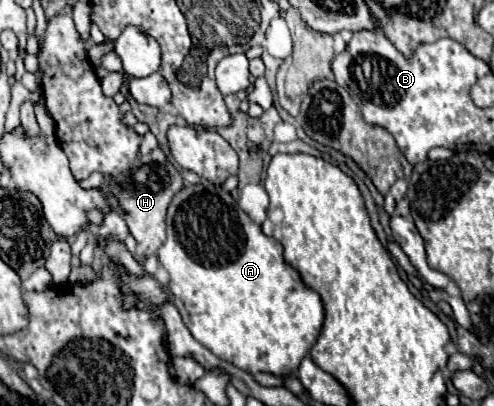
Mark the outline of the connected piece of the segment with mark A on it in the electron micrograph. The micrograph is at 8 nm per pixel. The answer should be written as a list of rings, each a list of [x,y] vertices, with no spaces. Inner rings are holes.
[[[211,182],[185,186],[177,192],[167,212],[167,240],[157,256],[169,272],[173,302],[199,344],[223,362],[251,374],[269,372],[289,376],[297,372],[323,326],[325,310],[321,296],[303,284],[299,272],[283,260],[283,246],[275,238],[265,236],[261,226],[247,218],[229,192],[223,192]]]

